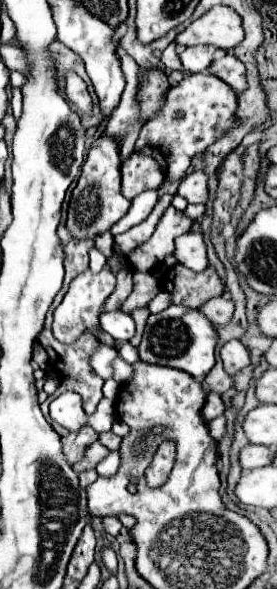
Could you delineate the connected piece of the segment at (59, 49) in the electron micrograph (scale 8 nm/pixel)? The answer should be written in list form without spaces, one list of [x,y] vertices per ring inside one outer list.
[[[54,40],[52,44],[50,44],[50,54],[52,54],[52,58],[54,58],[54,62],[56,62],[56,73],[58,78],[58,87],[59,92],[63,95],[64,92],[64,75],[70,68],[88,84],[88,88],[90,88],[90,94],[96,98],[96,94],[94,94],[94,90],[92,90],[92,82],[90,82],[90,78],[88,78],[88,74],[86,74],[86,70],[84,70],[84,62],[82,62],[82,58],[80,56],[76,56],[70,48],[66,48],[62,42],[58,42],[58,40]]]

